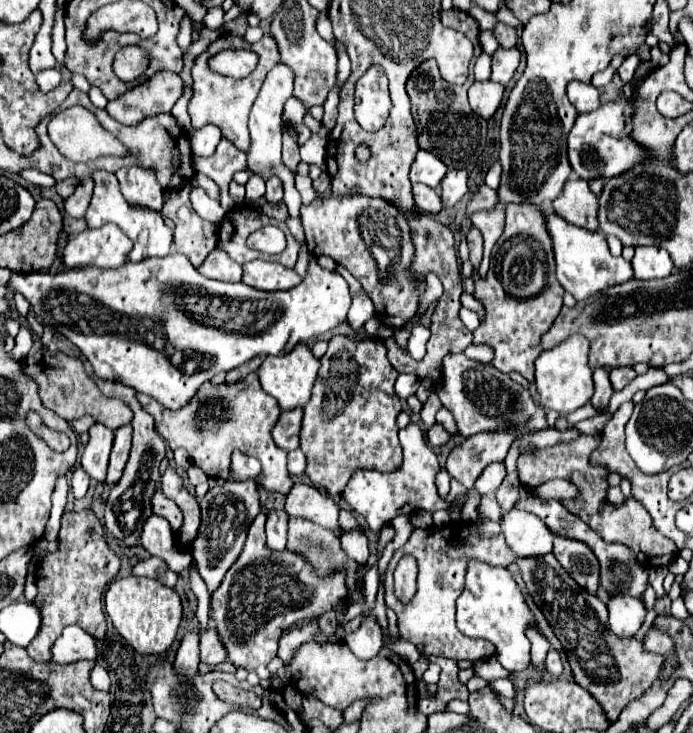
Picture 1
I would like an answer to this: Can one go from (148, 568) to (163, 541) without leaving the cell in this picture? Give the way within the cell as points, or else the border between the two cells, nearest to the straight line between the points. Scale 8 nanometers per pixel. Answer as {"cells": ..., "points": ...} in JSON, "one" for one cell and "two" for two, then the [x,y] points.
{"cells":"two","points":[[152,556],[157,556],[163,559],[163,561],[167,563],[171,571],[175,571],[175,573],[178,573],[180,575]]}

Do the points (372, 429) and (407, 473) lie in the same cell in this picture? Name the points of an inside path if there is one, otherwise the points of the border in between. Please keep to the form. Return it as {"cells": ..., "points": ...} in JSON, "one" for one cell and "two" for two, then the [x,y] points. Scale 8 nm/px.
{"cells":"two","points":[[342,501],[342,492],[357,469],[391,472],[396,471],[402,465],[402,447],[398,438],[400,430]]}

